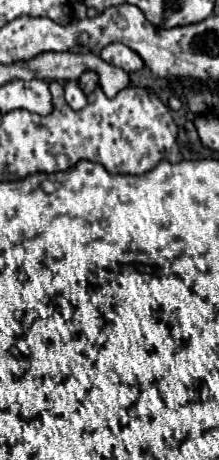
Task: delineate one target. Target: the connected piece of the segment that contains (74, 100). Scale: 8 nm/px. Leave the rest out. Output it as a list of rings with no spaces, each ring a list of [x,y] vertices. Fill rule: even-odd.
[[[69,80],[65,82],[65,100],[73,110],[81,110],[87,104],[87,96],[83,94],[83,90],[79,88],[77,80]]]

